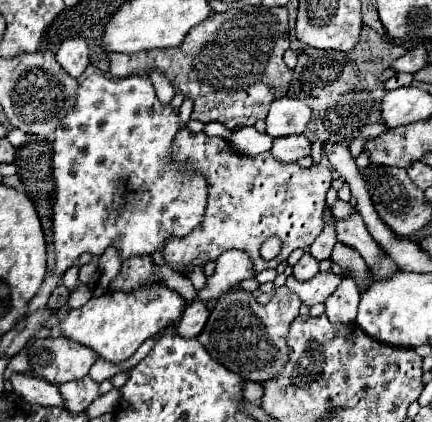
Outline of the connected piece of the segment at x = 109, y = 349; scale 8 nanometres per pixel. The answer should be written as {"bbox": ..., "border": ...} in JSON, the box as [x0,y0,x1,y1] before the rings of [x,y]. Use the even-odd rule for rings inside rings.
{"bbox":[58,286,186,364],"border":[[[166,286],[140,288],[130,294],[108,292],[102,296],[92,296],[82,308],[72,308],[66,318],[60,320],[58,328],[60,334],[68,340],[92,348],[98,358],[104,358],[112,364],[122,364],[138,350],[146,338],[178,320],[184,308],[186,302],[180,298],[180,294]]]}

